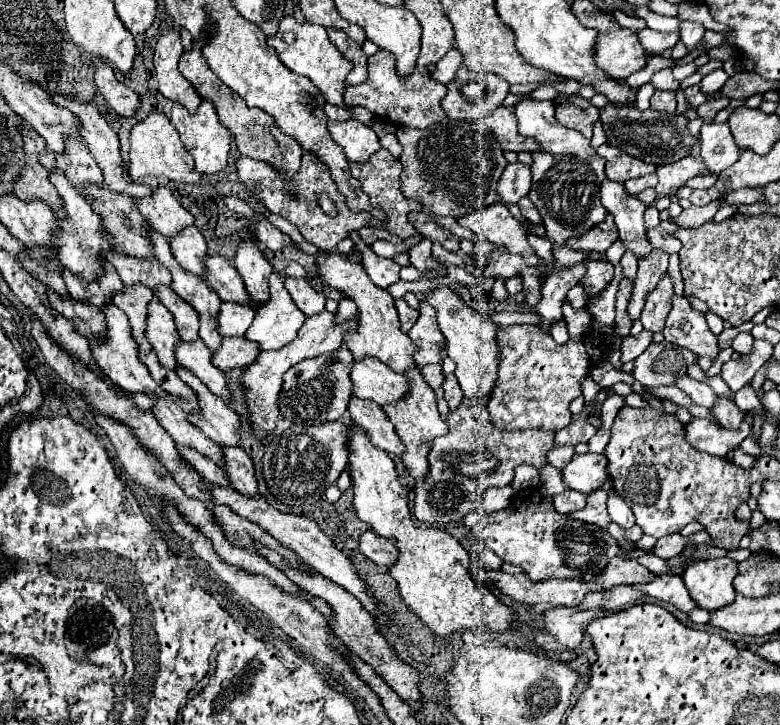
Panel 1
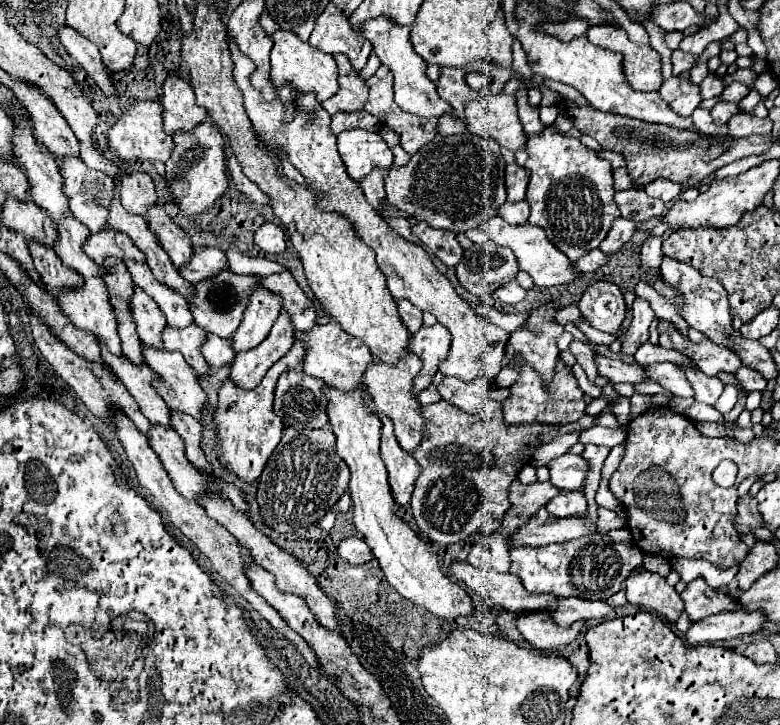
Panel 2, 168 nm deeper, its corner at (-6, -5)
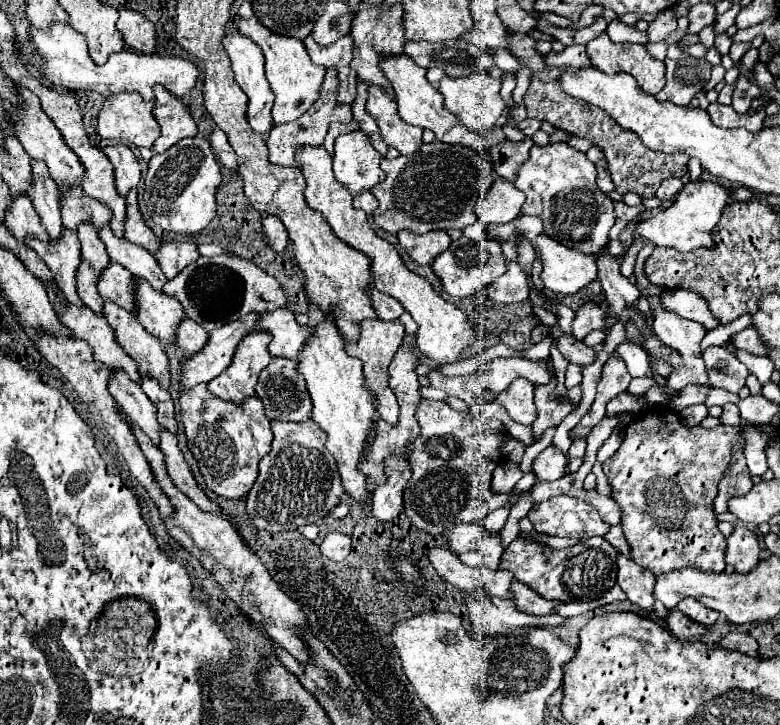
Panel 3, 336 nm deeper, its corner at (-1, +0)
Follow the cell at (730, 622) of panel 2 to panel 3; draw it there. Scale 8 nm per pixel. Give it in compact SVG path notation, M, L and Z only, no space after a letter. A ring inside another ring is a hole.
M673 609L667 617L667 625L671 629L671 633L679 639L679 641L693 641L701 635L707 633L707 627L695 623L693 619L687 619L687 615L683 615L681 611Z

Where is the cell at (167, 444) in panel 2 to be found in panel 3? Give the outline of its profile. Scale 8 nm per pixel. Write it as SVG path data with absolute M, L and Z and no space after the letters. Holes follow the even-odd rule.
M119 371L119 373L111 375L109 393L117 401L117 405L125 411L125 415L129 415L131 423L135 423L143 433L147 433L149 439L159 447L161 425L155 415L155 405L151 405L149 397L143 393L143 389Z

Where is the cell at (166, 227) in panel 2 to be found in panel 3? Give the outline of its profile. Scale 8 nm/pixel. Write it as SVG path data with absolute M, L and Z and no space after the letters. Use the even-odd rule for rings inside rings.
M131 189L125 197L127 201L127 223L125 223L125 239L135 243L135 245L143 245L147 247L151 253L159 249L161 239L155 235L153 229L147 227L145 219L141 217L141 211L137 207L137 189Z

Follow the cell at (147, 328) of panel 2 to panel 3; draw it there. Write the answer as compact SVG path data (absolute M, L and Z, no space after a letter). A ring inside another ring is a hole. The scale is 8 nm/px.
M111 263L99 279L99 295L103 299L111 299L119 307L127 307L127 311L133 311L135 315L135 291L131 291L131 279L135 279L131 271Z

